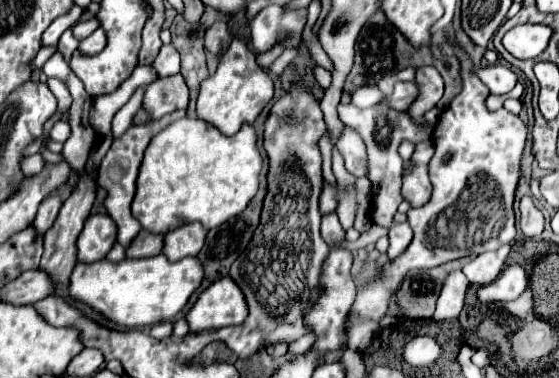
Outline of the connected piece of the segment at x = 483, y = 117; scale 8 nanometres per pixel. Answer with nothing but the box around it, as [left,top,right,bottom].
[353,45,527,321]

